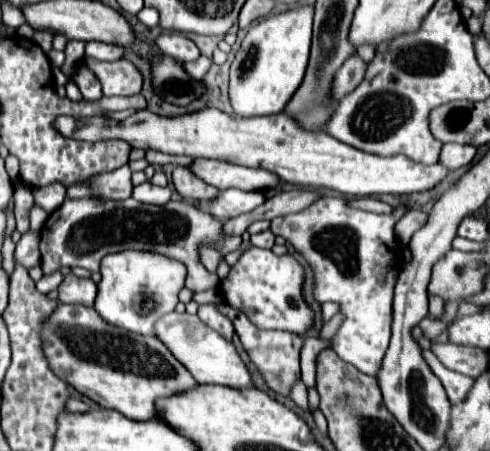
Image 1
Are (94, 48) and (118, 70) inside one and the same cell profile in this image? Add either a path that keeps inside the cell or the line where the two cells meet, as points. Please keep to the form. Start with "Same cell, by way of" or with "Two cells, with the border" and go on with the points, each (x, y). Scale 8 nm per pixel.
Two cells, with the border (85, 56), (86, 58), (93, 58), (99, 61), (106, 62), (118, 61), (119, 59), (123, 58)

